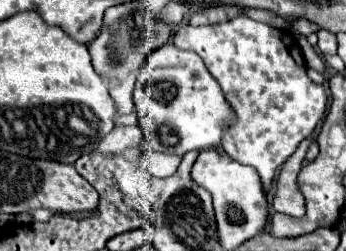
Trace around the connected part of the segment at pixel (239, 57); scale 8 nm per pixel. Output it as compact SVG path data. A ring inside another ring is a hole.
M237 16L211 26L179 26L173 44L199 54L219 82L227 102L237 112L237 124L225 132L221 146L239 164L253 166L267 192L275 170L295 152L301 140L313 134L327 110L327 94L323 86L307 78L305 58L293 34Z

